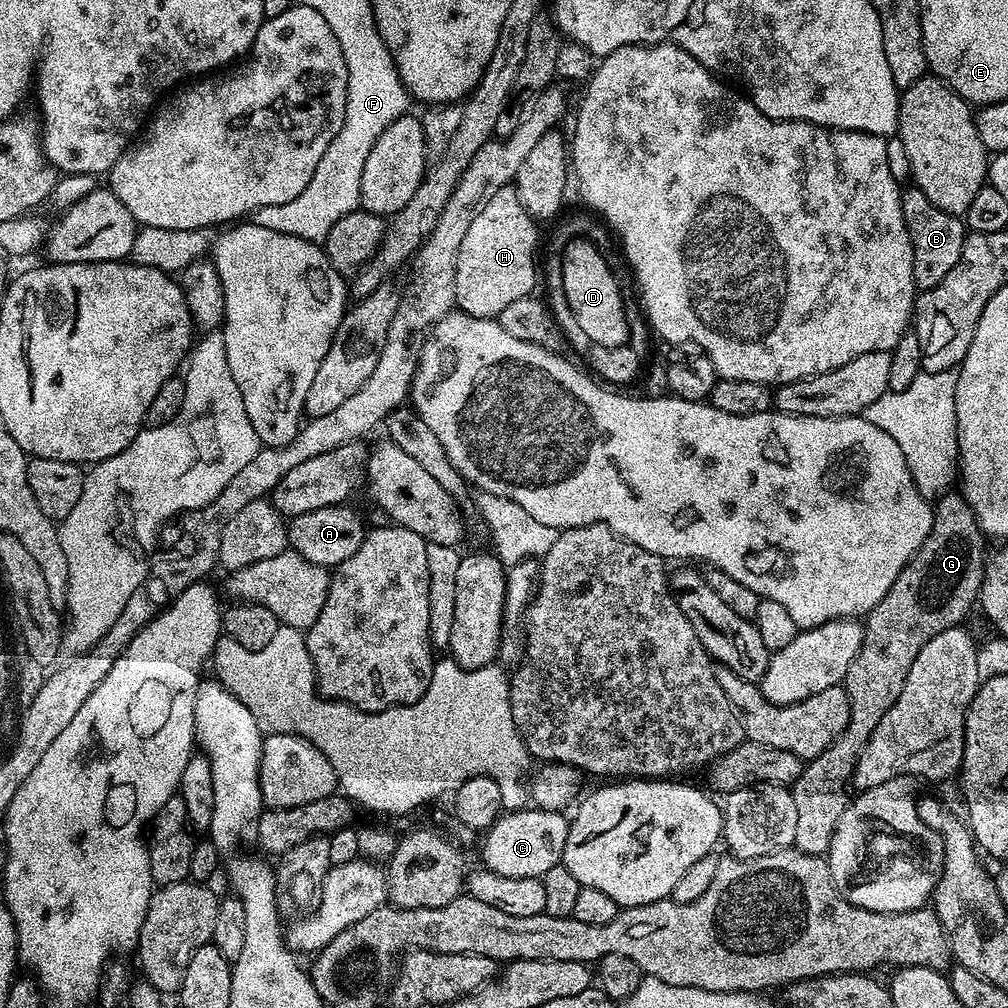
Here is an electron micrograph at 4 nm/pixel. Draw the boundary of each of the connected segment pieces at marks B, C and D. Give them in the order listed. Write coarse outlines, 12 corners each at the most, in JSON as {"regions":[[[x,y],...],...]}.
{"regions":[[[915,186],[900,194],[914,282],[930,290],[962,258],[966,225]],[[508,810],[483,833],[489,872],[542,878],[564,859],[569,817]],[[590,241],[562,249],[560,284],[590,342],[623,348],[628,312]]]}

